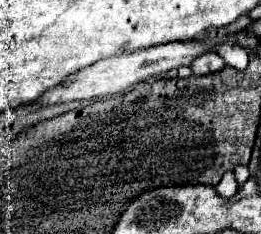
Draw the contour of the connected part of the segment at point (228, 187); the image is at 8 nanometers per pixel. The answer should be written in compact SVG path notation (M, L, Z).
M227 171L227 173L221 177L221 181L219 181L219 185L217 185L215 189L217 189L217 195L219 195L219 197L231 199L231 197L237 193L237 189L239 189L233 171Z

